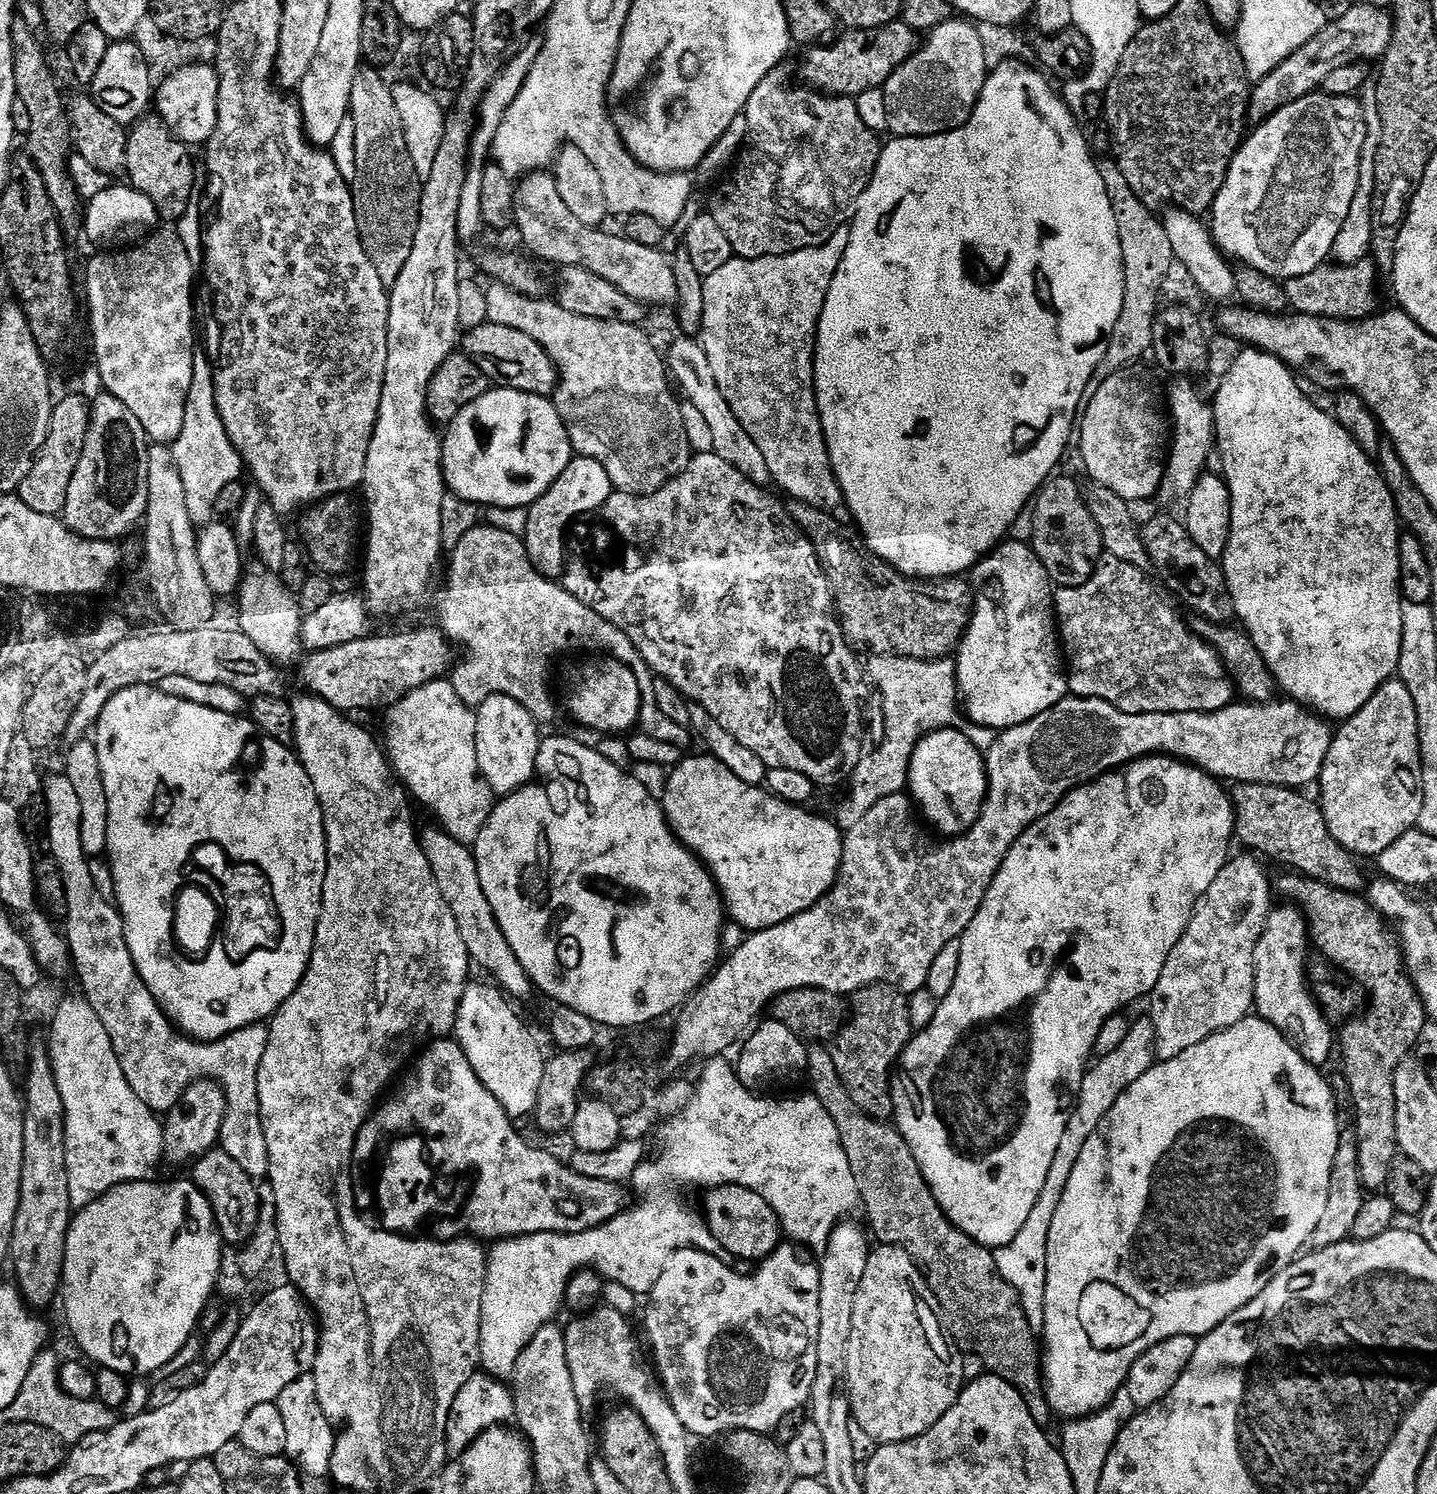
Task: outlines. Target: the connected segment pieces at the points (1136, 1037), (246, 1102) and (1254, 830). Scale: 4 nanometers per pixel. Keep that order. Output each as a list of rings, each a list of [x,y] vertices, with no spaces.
[[[1151,1019],[1140,1020],[1125,1034],[1120,1049],[1110,1053],[1109,1056],[1102,1057],[1097,1062],[1096,1069],[1094,1069],[1094,1064],[1091,1071],[1083,1077],[1085,1080],[1080,1088],[1080,1105],[1074,1110],[1071,1109],[1068,1125],[1062,1134],[1063,1147],[1058,1147],[1058,1154],[1054,1154],[1054,1162],[1046,1174],[1046,1190],[1038,1194],[1038,1202],[1034,1202],[1034,1210],[1030,1210],[1030,1218],[1026,1218],[1026,1226],[1022,1226],[1020,1233],[1005,1248],[995,1253],[996,1265],[1002,1278],[1006,1278],[1006,1282],[1010,1282],[1012,1289],[1019,1294],[1026,1318],[1030,1321],[1040,1322],[1044,1319],[1046,1250],[1048,1249],[1050,1222],[1054,1220],[1054,1210],[1058,1210],[1062,1202],[1064,1191],[1070,1182],[1070,1174],[1082,1154],[1085,1142],[1100,1127],[1100,1123],[1108,1115],[1116,1099],[1139,1076],[1146,1074],[1149,1068],[1153,1067],[1155,1042],[1155,1023]]]
[[[261,1022],[232,1032],[221,1040],[195,1041],[200,1052],[208,1052],[212,1060],[208,1060],[208,1068],[204,1068],[204,1072],[196,1072],[196,1076],[188,1076],[188,1080],[184,1080],[184,1093],[197,1081],[214,1080],[224,1085],[228,1100],[225,1122],[219,1130],[219,1149],[230,1154],[238,1166],[257,1182],[267,1179],[270,1166],[269,1143],[266,1142],[258,1094],[258,1070],[271,1037],[271,1027]]]
[[[1236,784],[1234,790],[1231,798],[1236,814],[1235,835],[1248,847],[1245,849],[1261,857],[1273,856],[1289,864],[1292,867],[1289,869],[1309,880],[1319,880],[1330,888],[1353,894],[1365,891],[1361,861],[1332,837],[1319,803],[1312,801],[1311,804],[1303,791],[1273,784]]]

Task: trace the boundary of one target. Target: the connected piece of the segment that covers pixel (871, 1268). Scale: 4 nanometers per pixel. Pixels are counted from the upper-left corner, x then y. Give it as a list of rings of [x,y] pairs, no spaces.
[[[876,1248],[871,1253],[865,1277],[854,1298],[846,1391],[855,1427],[860,1427],[870,1439],[876,1440],[877,1445],[900,1444],[903,1440],[913,1440],[923,1432],[929,1432],[944,1417],[946,1410],[956,1404],[966,1380],[963,1366],[952,1357],[951,1347],[941,1313],[934,1307],[928,1277],[920,1265],[910,1253],[900,1248]]]

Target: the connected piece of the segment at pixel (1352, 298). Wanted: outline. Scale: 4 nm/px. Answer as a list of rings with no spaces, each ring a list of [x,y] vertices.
[[[1325,266],[1289,280],[1283,285],[1288,303],[1299,315],[1319,316],[1321,320],[1359,322],[1371,317],[1372,303],[1376,300],[1376,276],[1366,267]]]

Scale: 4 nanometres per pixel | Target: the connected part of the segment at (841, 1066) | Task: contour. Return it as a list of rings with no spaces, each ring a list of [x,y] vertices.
[[[865,990],[859,993],[857,1000],[860,1001],[856,1008],[854,1004],[850,1023],[835,1037],[836,1048],[832,1057],[855,1099],[863,1102],[864,1099],[874,1099],[880,1084],[887,1082],[888,1071],[892,1064],[894,1068],[908,1047],[913,1029],[908,1018],[909,1001],[901,993],[895,990]]]

